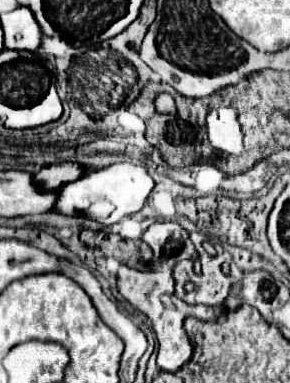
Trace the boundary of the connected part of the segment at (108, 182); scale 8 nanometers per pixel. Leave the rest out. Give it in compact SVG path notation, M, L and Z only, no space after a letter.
M120 161L120 163L112 163L108 167L102 167L102 169L88 171L78 181L62 185L56 191L58 201L54 205L54 211L62 213L62 215L84 215L84 217L96 219L104 225L112 225L112 223L118 223L120 219L124 219L126 215L140 211L152 189L154 189L154 181L142 165Z

